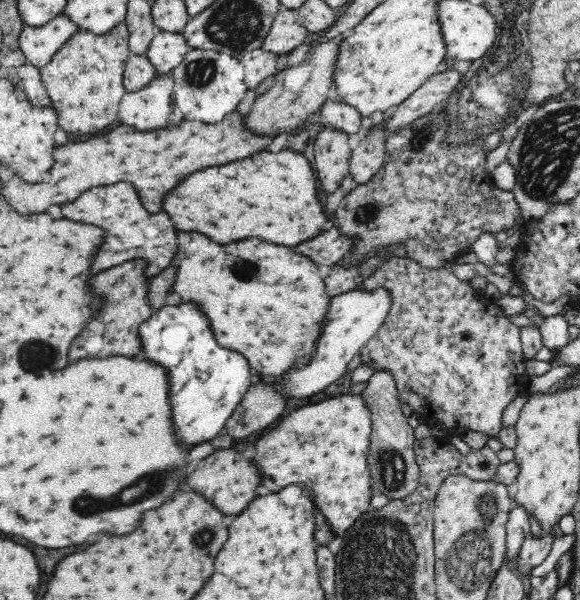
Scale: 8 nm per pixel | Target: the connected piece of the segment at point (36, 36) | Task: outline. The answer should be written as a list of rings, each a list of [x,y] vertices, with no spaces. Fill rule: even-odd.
[[[56,16],[40,27],[25,25],[18,36],[18,47],[27,63],[41,69],[74,32],[78,32],[78,28],[66,16]]]

